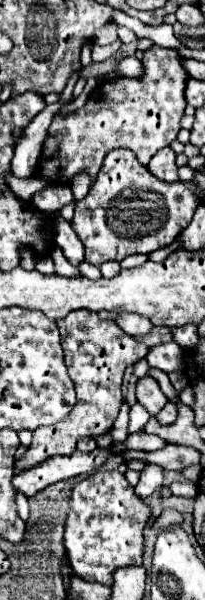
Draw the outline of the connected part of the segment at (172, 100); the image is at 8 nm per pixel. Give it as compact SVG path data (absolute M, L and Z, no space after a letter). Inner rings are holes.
M153 44L143 54L145 74L141 80L119 78L117 82L99 84L83 108L69 116L55 116L43 142L37 176L69 184L73 174L85 168L91 180L95 180L105 154L113 148L129 148L141 164L147 164L153 154L169 146L181 130L179 120L187 106L183 88L189 76L179 60L181 56L177 50Z

